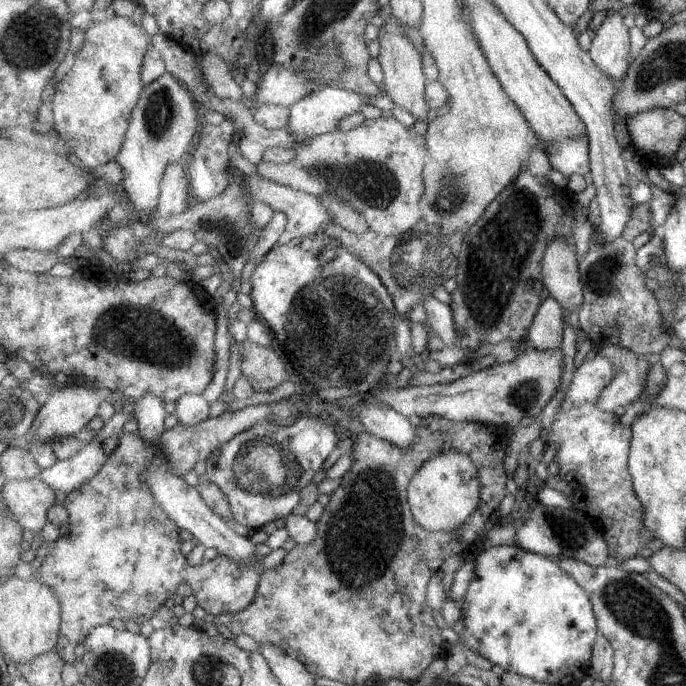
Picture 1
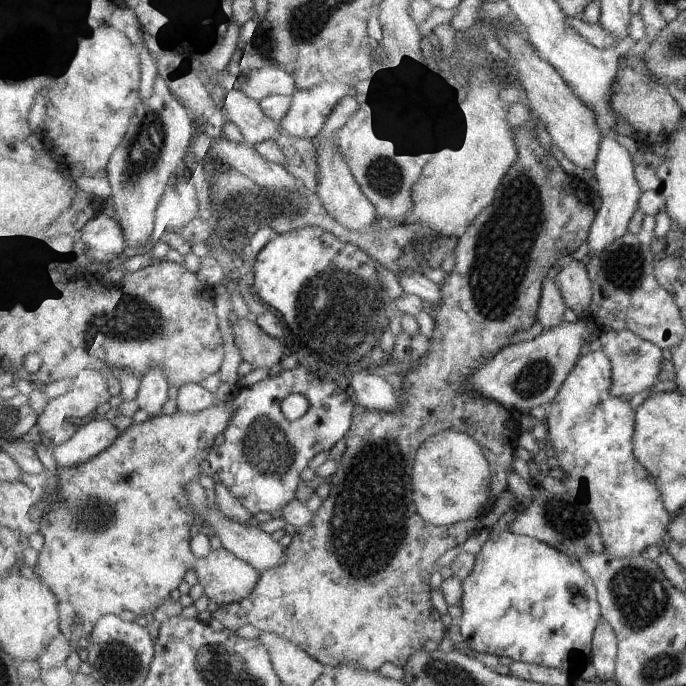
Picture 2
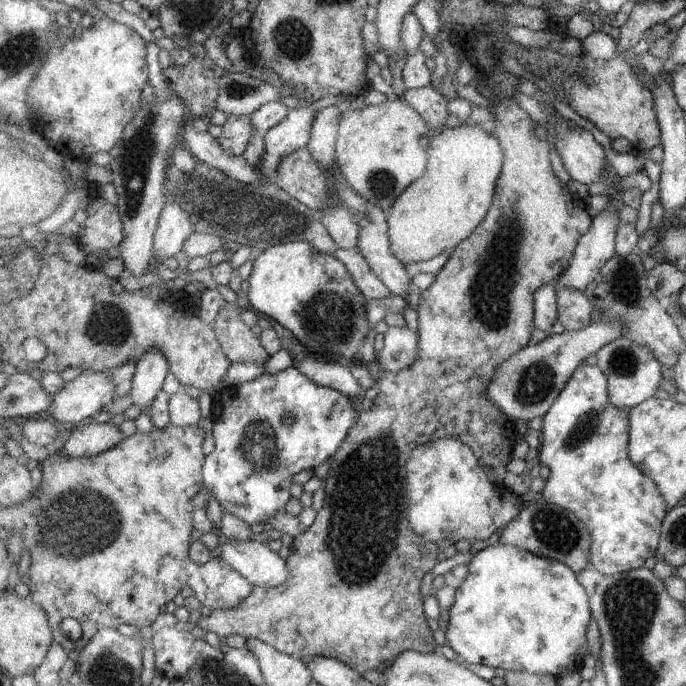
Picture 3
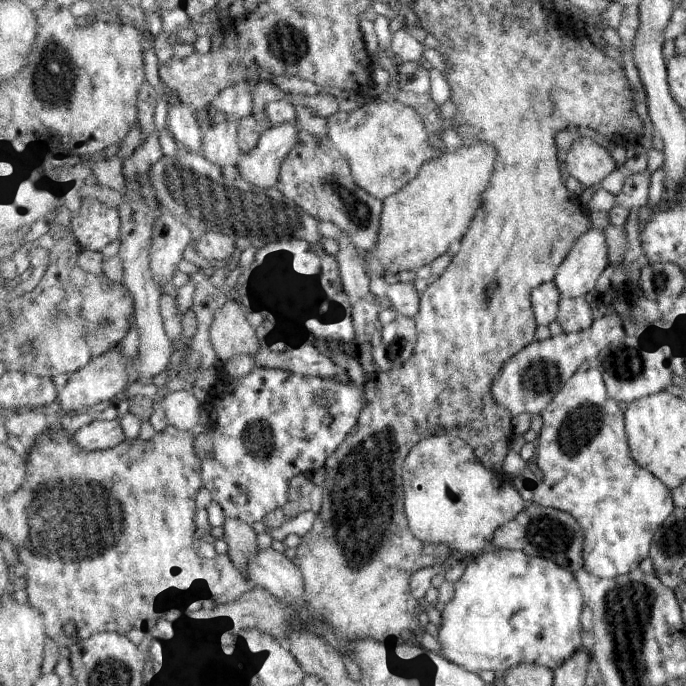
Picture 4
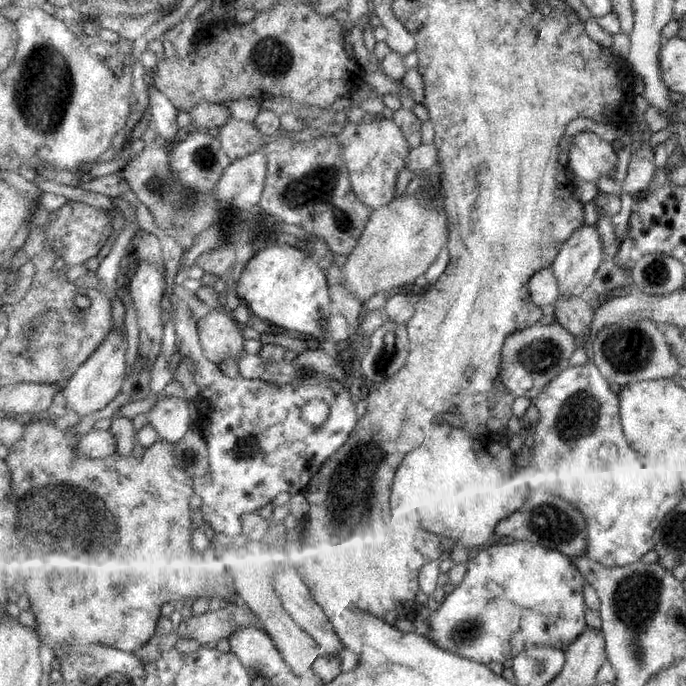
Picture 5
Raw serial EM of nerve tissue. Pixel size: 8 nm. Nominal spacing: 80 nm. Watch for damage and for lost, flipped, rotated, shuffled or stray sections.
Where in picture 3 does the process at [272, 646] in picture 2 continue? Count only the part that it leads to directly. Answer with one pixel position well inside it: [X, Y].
[283, 673]

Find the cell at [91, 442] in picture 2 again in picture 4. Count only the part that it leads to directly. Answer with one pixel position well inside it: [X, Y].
[101, 435]

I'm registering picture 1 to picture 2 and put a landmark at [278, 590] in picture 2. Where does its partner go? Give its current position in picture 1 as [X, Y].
[273, 601]

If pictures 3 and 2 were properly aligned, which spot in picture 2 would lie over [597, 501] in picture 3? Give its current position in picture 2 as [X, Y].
[602, 490]

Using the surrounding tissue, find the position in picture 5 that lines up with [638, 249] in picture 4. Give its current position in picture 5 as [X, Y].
[637, 238]

